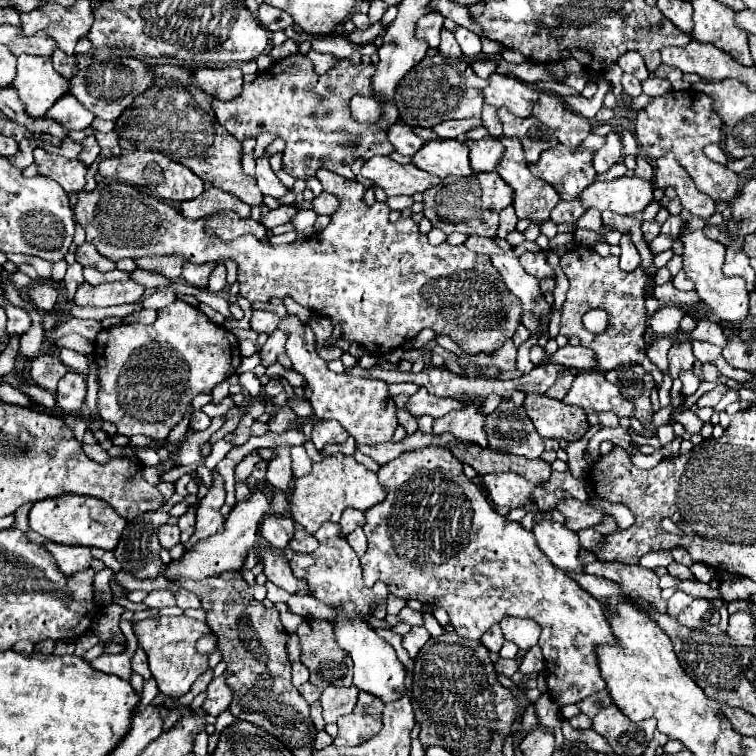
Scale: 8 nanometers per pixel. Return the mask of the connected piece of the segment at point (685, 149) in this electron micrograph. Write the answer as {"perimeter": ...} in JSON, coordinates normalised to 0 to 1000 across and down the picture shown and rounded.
{"perimeter":[[[885,120],[877,128],[866,128],[840,157],[840,181],[851,194],[853,205],[872,210],[880,202],[890,200],[896,216],[911,229],[922,250],[935,255],[946,266],[964,266],[975,258],[975,229],[964,226],[959,218],[946,216],[933,208],[930,194],[938,189],[956,187],[956,163],[954,155],[940,144],[940,131],[933,123],[922,120]]]}

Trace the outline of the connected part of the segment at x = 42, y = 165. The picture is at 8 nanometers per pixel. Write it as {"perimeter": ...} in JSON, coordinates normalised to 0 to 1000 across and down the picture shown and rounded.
{"perimeter":[[[54,194],[46,197],[49,229],[75,239],[86,255],[99,255],[112,247],[115,221],[102,210],[86,210],[78,205],[65,205]]]}

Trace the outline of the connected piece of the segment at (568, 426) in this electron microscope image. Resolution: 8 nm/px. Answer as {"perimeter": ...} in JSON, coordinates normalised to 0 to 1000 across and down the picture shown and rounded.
{"perimeter":[[[697,522],[692,538],[718,581],[745,581],[755,586],[769,581],[782,565],[771,541],[747,536],[745,530],[726,528],[721,522]]]}

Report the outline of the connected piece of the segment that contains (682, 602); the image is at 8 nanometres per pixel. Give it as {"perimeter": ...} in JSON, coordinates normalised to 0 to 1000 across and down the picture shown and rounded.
{"perimeter":[[[896,779],[896,782],[890,784],[890,790],[882,795],[882,806],[885,806],[882,811],[890,813],[890,816],[896,816],[896,813],[898,813],[914,795],[917,795],[914,787],[909,787],[909,784],[903,784],[903,782]]]}

